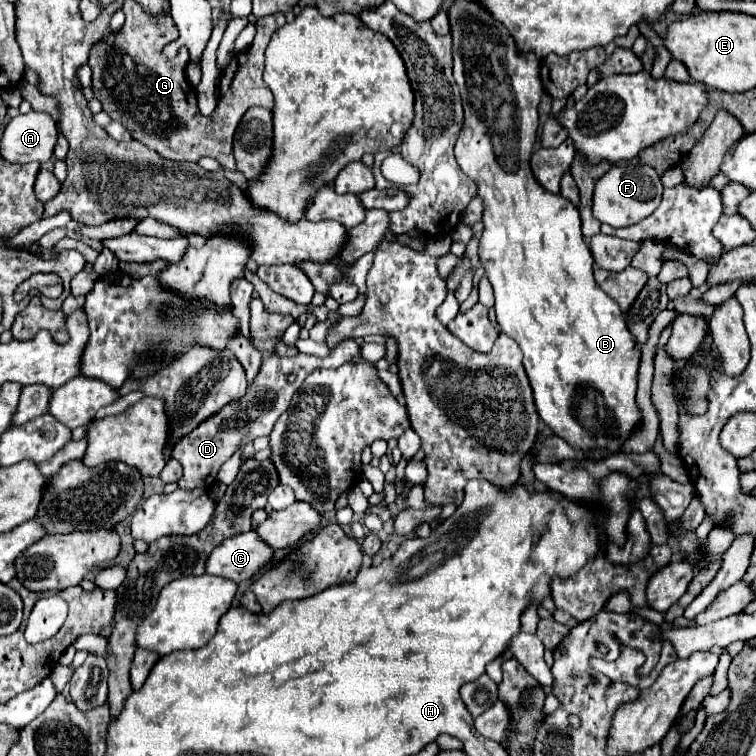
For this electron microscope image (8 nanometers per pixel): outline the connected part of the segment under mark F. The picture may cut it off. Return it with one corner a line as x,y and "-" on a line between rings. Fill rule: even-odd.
639,164
639,166
613,166
601,180
595,184
593,196
593,216
599,222
605,222
613,228
623,228
637,224
639,220
647,218
659,206
663,194
663,184
655,168

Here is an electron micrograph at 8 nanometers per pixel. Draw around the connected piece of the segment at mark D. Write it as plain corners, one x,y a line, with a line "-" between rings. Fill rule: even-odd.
345,340
341,342
327,358
319,358
319,356
299,353
295,358
269,356
263,358
259,374
255,376
255,380
249,384
247,392
237,400
231,402
227,406
223,406
219,412
215,412
213,416
209,416
207,420
203,420
193,432
191,436
185,436
175,452
173,458
181,462
183,466
183,476
177,482
179,488
187,488
193,490
197,486
213,486
217,482
217,472
219,468
237,452
243,450
245,444
253,442
259,436
269,436
269,432
273,430
273,424
277,422
277,418
289,408
289,402
293,398
293,394
297,392
297,388
303,384
303,380
317,368
339,368
343,366
343,362
351,362
355,358
361,356
361,348
357,342
353,340
-
289,372
295,372
295,382
289,382
287,376

